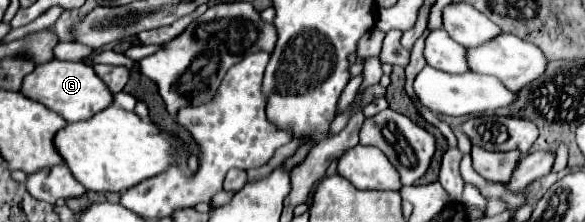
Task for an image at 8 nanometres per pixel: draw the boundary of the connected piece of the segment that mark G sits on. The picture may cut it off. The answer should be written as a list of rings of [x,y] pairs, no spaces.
[[[55,57],[47,63],[39,63],[31,73],[23,77],[21,93],[37,103],[43,103],[47,109],[59,113],[67,123],[85,121],[93,117],[97,111],[109,107],[113,101],[113,93],[105,87],[105,83],[101,83],[101,79],[97,79],[93,67],[81,61],[59,61]]]

